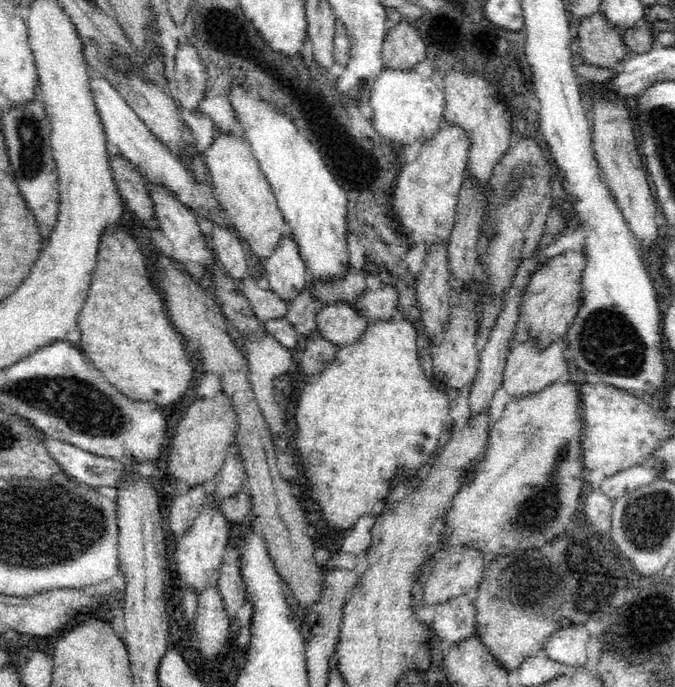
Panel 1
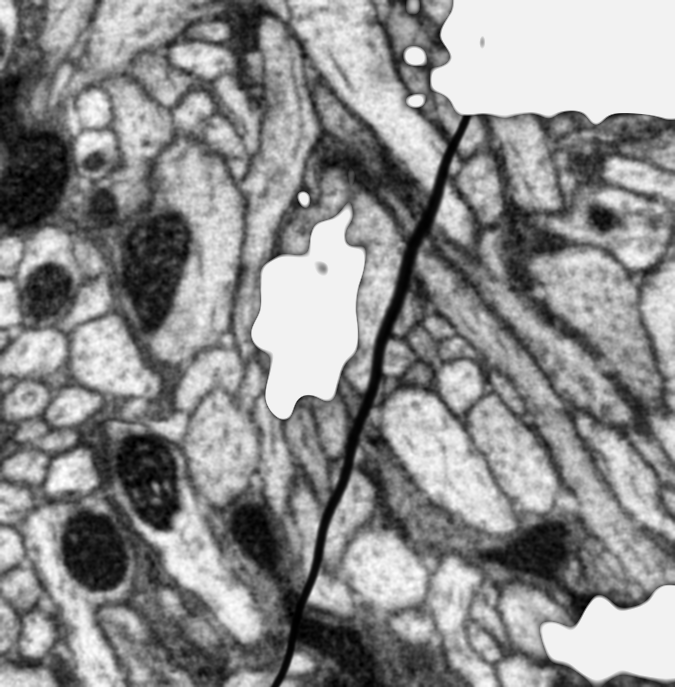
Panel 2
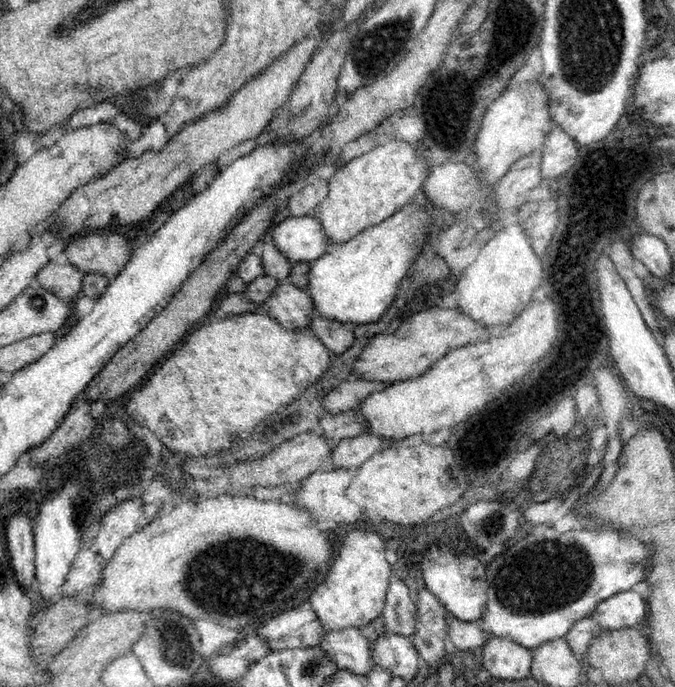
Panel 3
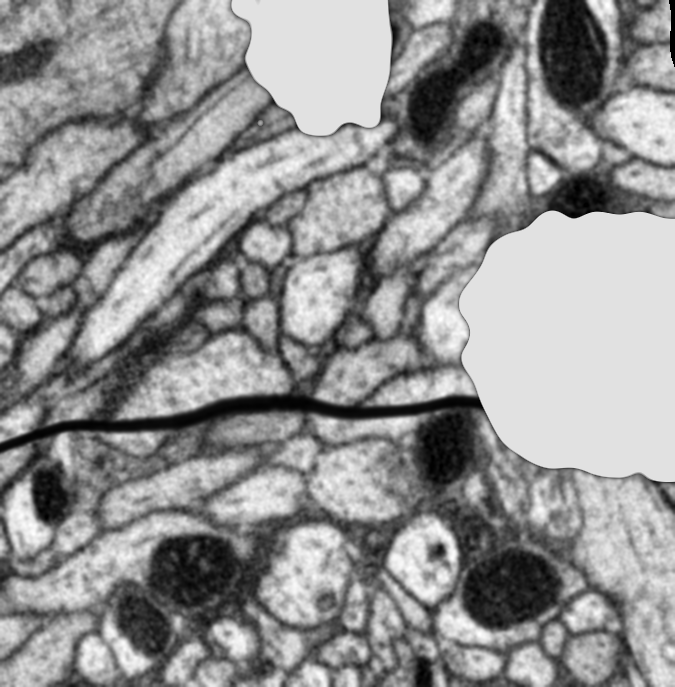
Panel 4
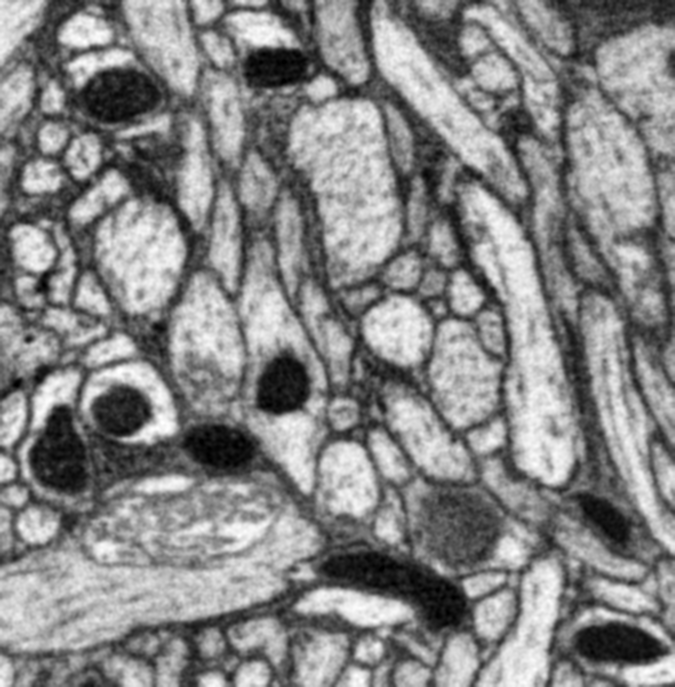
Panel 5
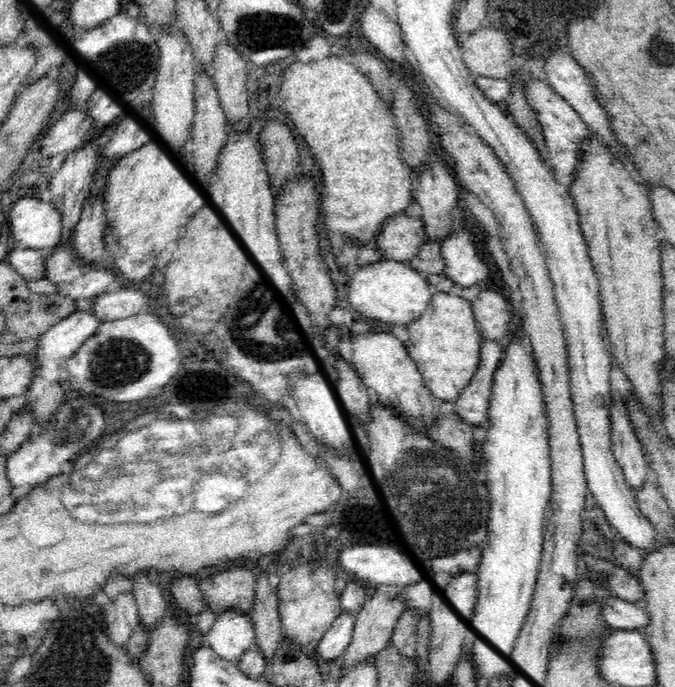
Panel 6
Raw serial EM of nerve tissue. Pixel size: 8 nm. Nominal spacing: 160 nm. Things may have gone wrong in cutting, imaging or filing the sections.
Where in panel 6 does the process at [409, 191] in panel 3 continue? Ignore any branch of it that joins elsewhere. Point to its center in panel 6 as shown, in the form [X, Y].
[445, 342]

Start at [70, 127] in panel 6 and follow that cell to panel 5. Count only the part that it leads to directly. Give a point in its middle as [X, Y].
[43, 175]

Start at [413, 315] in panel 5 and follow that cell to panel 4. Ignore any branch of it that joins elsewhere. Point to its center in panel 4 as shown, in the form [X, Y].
[315, 298]

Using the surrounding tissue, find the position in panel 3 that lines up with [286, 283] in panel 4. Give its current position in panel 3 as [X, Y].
[297, 270]

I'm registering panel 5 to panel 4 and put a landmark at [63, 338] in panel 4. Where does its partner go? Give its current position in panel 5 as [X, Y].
[423, 103]

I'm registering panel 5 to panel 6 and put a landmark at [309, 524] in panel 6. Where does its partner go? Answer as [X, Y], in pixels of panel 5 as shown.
[326, 565]

